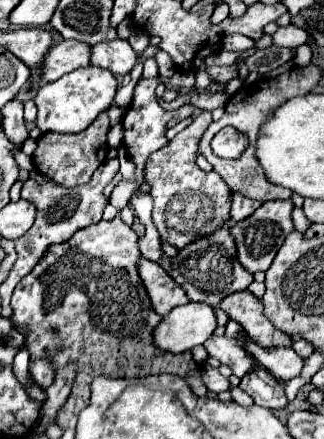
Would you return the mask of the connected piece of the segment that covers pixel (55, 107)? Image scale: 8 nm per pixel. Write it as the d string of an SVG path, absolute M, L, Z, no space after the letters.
M95 65L75 69L69 75L39 87L35 95L35 105L39 109L37 127L43 133L49 131L79 133L87 125L91 125L99 113L107 111L113 105L115 93L117 93L117 79L113 73L109 73L109 69L97 69Z

